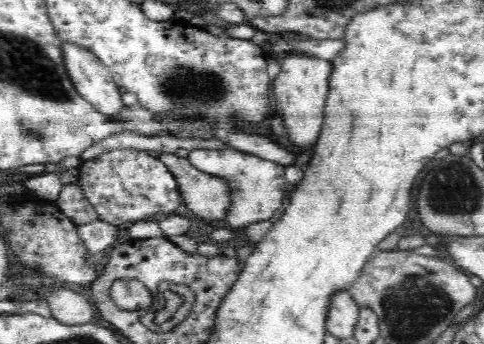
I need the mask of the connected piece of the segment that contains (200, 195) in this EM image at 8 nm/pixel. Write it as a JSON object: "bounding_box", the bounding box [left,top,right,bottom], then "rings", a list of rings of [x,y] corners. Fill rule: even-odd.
{"bounding_box":[159,152,233,220],"rings":[[[161,152],[159,159],[176,177],[177,188],[181,198],[186,200],[187,208],[206,220],[224,218],[225,211],[233,200],[224,180],[200,172],[187,158],[175,153]]]}

